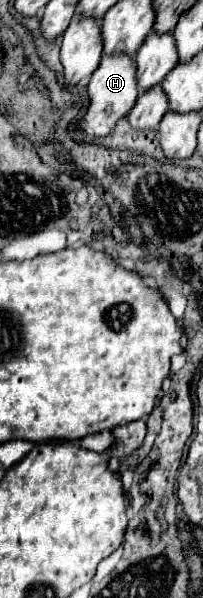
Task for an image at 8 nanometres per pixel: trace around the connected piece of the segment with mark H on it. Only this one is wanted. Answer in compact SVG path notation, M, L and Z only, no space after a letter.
M110 54L110 56L102 56L102 62L98 66L98 70L92 74L90 84L88 84L88 96L90 96L90 108L84 116L84 120L80 122L80 130L84 132L86 138L90 136L106 136L110 130L114 130L116 122L128 114L132 110L132 106L136 104L140 90L138 90L138 82L136 82L136 62L134 56L130 54Z

